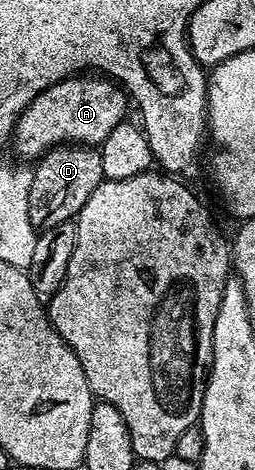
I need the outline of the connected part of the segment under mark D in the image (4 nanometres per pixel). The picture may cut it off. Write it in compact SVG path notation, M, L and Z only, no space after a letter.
M73 143L58 145L42 154L33 166L32 175L28 203L30 221L36 229L58 226L77 218L91 192L105 180L100 151L93 146Z

